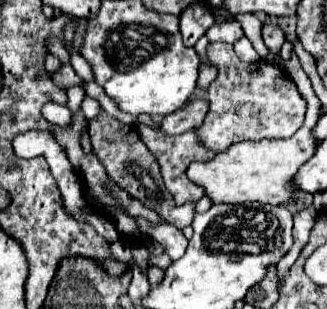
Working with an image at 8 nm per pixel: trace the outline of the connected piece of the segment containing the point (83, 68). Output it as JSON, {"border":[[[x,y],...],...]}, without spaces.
{"border":[[[68,50],[68,54],[70,54],[70,64],[74,66],[74,70],[78,70],[78,74],[82,74],[82,78],[94,80],[94,78],[92,78],[92,72],[90,72],[90,64],[80,56],[80,52]]]}

